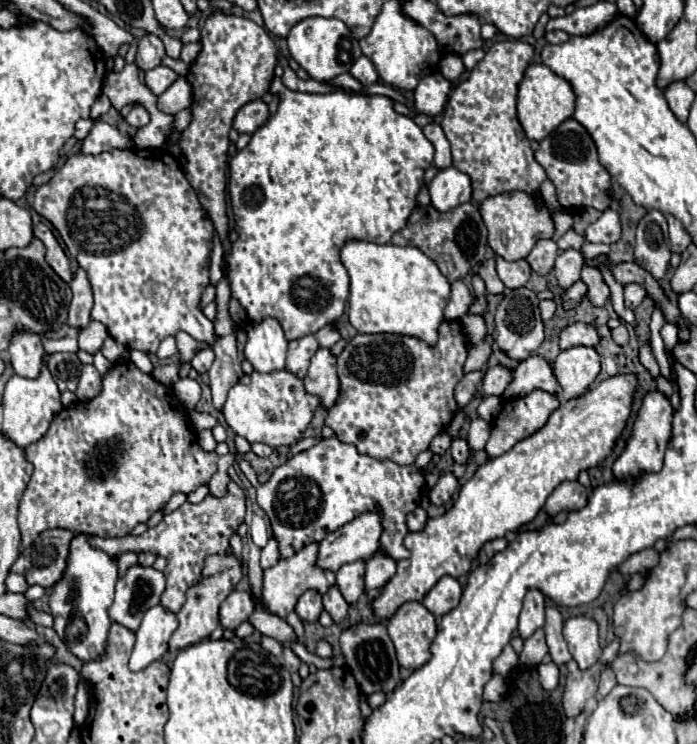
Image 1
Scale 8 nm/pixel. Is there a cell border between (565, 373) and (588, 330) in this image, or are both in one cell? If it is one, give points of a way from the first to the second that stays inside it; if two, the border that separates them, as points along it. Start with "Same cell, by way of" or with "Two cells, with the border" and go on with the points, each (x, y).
Two cells, with the border (562, 350), (570, 349), (570, 347), (577, 347), (580, 345), (595, 347)

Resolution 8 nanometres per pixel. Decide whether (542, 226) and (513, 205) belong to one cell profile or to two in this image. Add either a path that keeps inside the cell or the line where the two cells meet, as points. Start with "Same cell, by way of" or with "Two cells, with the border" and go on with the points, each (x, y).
Same cell, by way of (525, 217)

